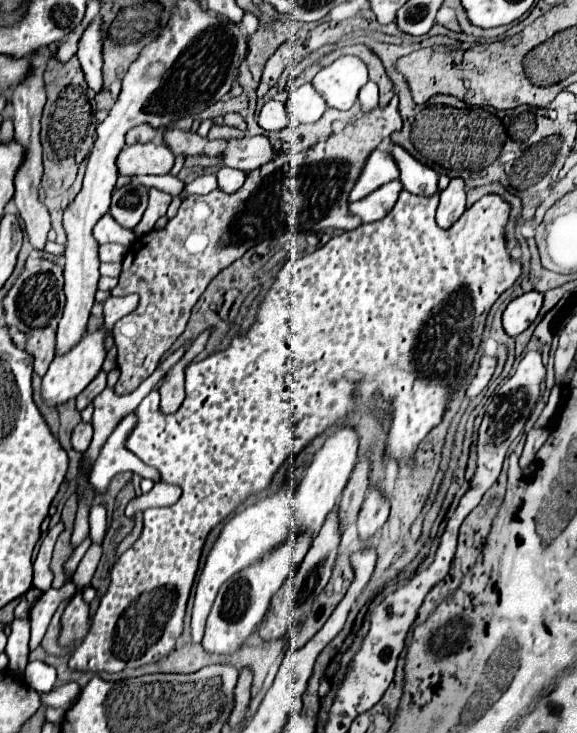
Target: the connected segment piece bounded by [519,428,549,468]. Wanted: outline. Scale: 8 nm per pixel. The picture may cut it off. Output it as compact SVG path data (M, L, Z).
M533 428L533 430L527 434L527 442L525 442L523 454L521 454L521 458L519 458L521 468L527 468L527 466L533 462L533 458L535 458L535 454L537 454L537 450L545 444L547 436L549 436L549 434L547 434L547 430L545 430L545 428Z

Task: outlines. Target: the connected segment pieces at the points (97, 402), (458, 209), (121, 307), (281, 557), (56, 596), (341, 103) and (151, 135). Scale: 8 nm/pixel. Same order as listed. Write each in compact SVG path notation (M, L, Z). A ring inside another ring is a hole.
M191 342L185 344L185 348L181 348L181 350L177 350L175 354L171 354L135 392L131 392L131 394L125 394L125 396L117 396L115 392L113 392L113 388L105 388L101 394L97 394L95 396L95 400L93 400L93 408L95 408L95 412L93 412L93 440L91 440L91 446L87 448L87 452L83 454L83 458L87 458L89 462L93 462L95 458L97 458L97 452L101 450L101 444L111 436L111 432L113 432L113 428L117 428L117 424L127 416L127 414L131 414L135 408L137 408L137 404L153 390L153 386L165 376L165 372L185 354L185 350L190 346Z
M453 178L449 186L439 194L439 208L437 208L437 226L451 228L461 214L465 212L465 198L467 190L461 178Z
M129 294L129 296L123 296L123 298L117 298L117 296L109 296L105 302L103 302L103 318L105 318L105 328L107 328L107 342L105 346L111 348L113 346L113 338L111 338L111 330L113 330L113 324L123 318L125 314L129 314L133 308L137 306L137 296L135 294Z
M295 532L291 540L287 540L285 544L281 544L277 548L273 548L261 560L257 560L255 564L251 564L251 566L243 568L241 572L233 574L219 588L219 594L213 602L213 608L211 608L211 614L207 618L207 626L205 626L205 636L203 636L203 648L207 652L229 654L229 652L235 652L243 644L243 640L263 620L263 616L269 608L271 596L283 586L283 582L289 578L289 574L305 558L305 552L309 550L309 544L311 544L309 534Z
M65 586L61 588L61 592L57 592L55 588L49 588L47 592L41 594L41 598L31 606L29 610L29 620L31 620L31 640L29 640L29 650L35 650L41 644L41 638L47 632L49 620L55 614L59 602L65 596L73 596L75 594L75 586Z
M341 56L327 68L319 70L311 84L325 98L329 108L349 110L357 100L359 88L367 80L367 66L359 58Z
M143 124L143 126L135 126L135 128L131 128L131 130L127 132L127 136L125 136L125 142L127 142L129 146L131 146L131 144L137 144L137 142L145 144L145 142L155 140L155 136L157 136L157 130L151 128L149 124Z

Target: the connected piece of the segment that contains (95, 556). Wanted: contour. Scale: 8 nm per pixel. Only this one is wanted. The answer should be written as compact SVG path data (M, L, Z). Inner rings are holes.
M92 543L72 576L72 581L75 583L77 591L83 591L90 586L91 579L101 556L102 546L97 543Z

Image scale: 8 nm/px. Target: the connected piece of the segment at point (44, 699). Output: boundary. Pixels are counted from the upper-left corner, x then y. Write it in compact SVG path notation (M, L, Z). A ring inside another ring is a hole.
M75 682L57 686L57 688L53 688L49 694L41 694L41 706L43 706L43 708L53 706L53 708L69 710L71 704L73 704L73 700L77 700L79 690L81 690L81 688L79 688Z

